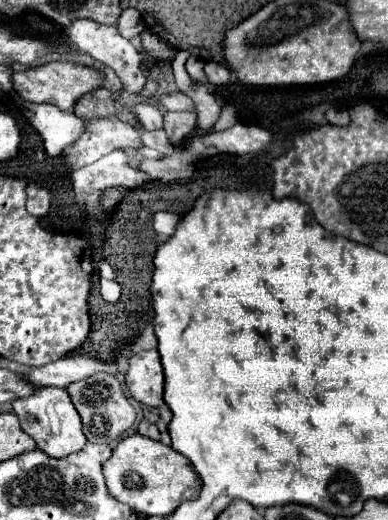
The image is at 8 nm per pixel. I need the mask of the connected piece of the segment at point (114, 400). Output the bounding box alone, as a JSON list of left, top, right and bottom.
[67,374,135,444]

